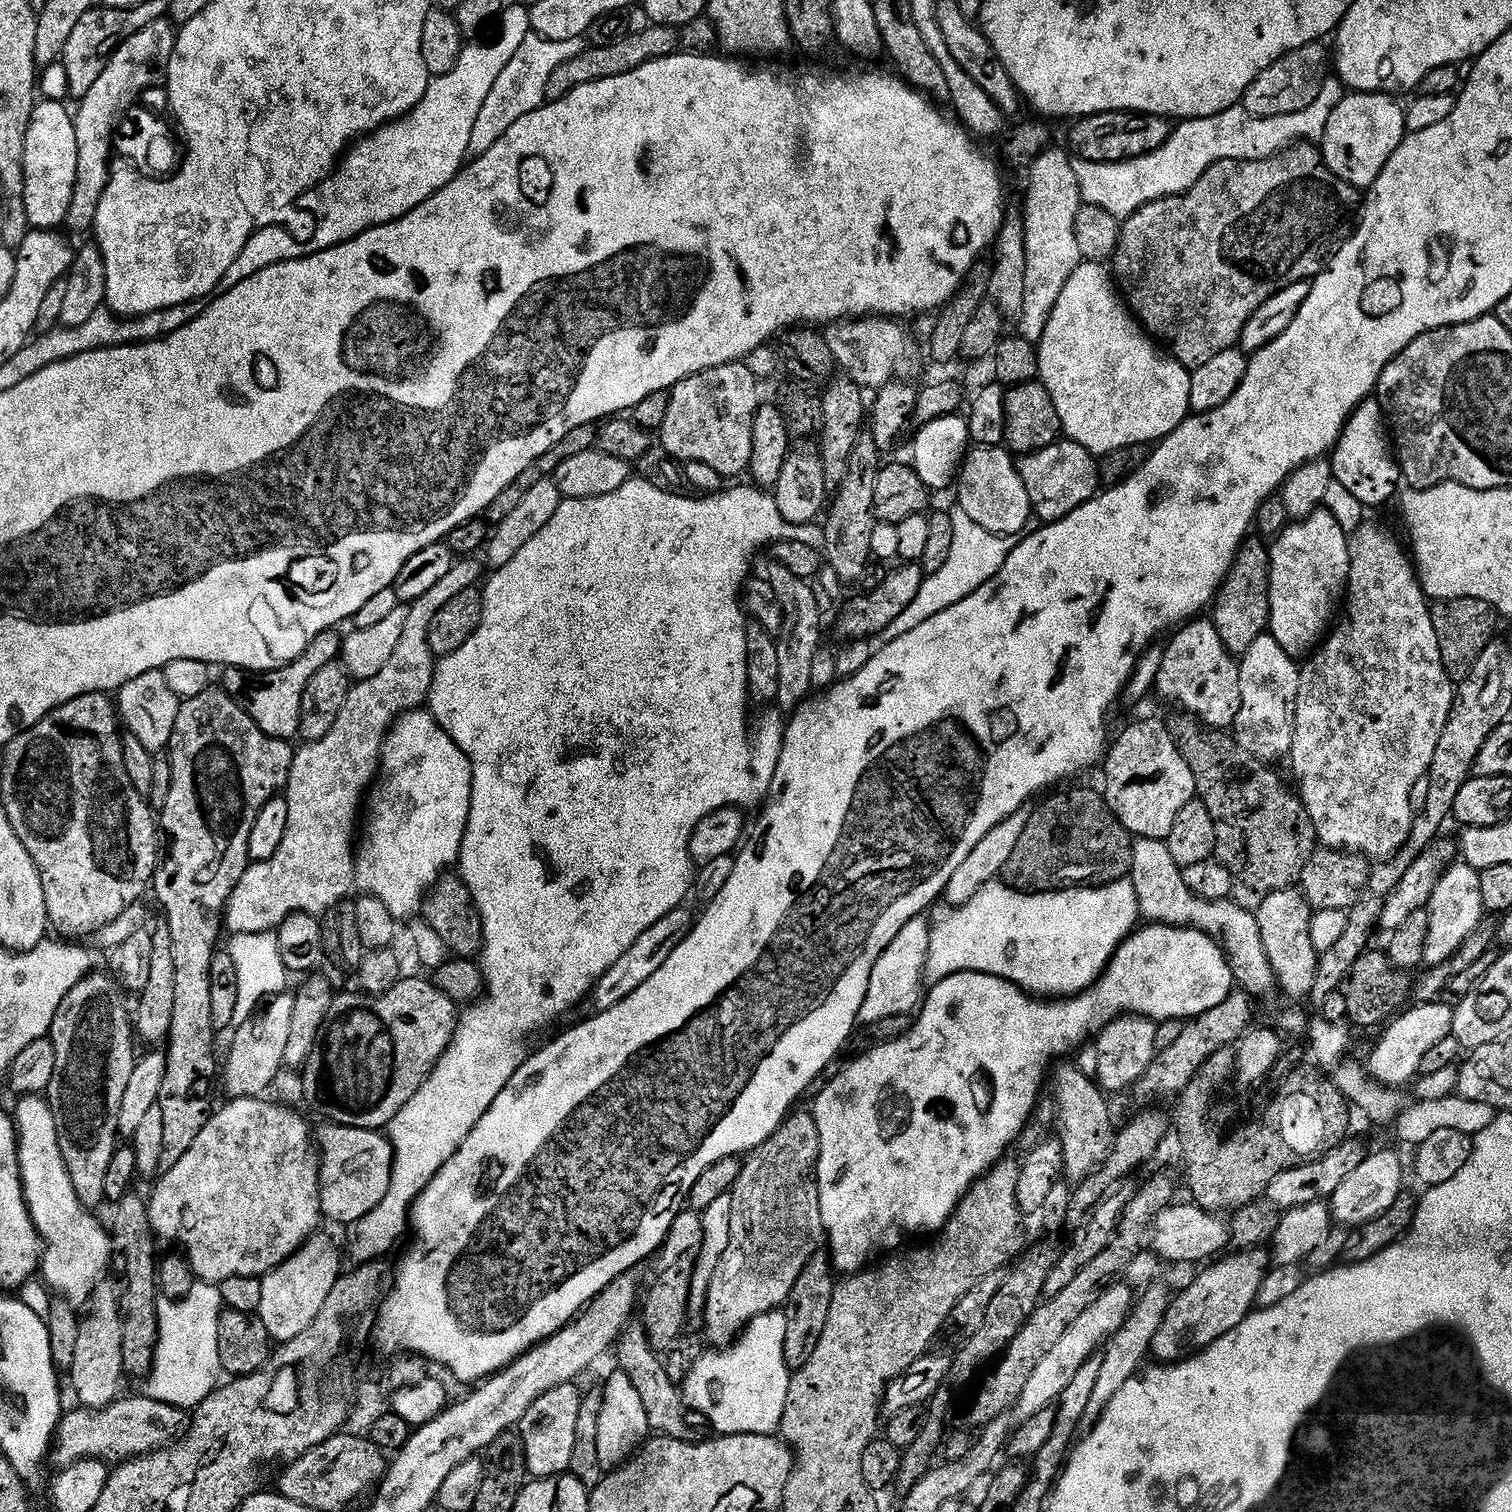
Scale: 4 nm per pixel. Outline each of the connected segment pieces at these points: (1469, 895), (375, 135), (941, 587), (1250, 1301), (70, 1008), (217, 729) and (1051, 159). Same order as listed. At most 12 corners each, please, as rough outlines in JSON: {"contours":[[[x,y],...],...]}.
{"contours":[[[1453,863],[1426,909],[1424,964],[1460,951],[1486,913],[1480,872]],[[509,3],[412,112],[300,197],[305,244],[257,227],[219,291],[394,222],[466,163],[482,102],[532,32]],[[952,516],[942,570],[880,632],[889,644],[970,598],[1002,570],[1017,537]],[[1269,1249],[1201,1267],[1150,1349],[1179,1362],[1253,1311]],[[121,981],[58,1006],[46,1099],[82,1206],[105,1203],[138,1059]],[[210,686],[167,746],[161,1173],[218,1084],[210,964],[294,755]],[[1048,146],[1029,166],[1026,291],[1017,335],[1038,344],[1084,262],[1075,163]]]}

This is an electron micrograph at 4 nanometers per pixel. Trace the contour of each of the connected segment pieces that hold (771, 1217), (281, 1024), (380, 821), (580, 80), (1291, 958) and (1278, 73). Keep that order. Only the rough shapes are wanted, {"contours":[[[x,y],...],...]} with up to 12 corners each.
{"contours":[[[796,1110],[743,1161],[702,1317],[733,1343],[821,1251],[820,1131]],[[295,995],[236,1028],[222,1064],[229,1097],[263,1097],[282,1072]],[[428,710],[384,742],[355,887],[411,921],[457,863],[472,767]],[[654,23],[562,62],[546,101],[675,56],[679,31]],[[1290,887],[1255,909],[1282,992],[1307,997],[1320,961],[1312,905]],[[1307,44],[1244,92],[1255,116],[1306,110],[1330,76],[1330,52]]]}

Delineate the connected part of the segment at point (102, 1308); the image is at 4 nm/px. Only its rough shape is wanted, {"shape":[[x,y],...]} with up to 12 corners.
{"shape":[[105,1278],[84,1316],[72,1388],[85,1408],[121,1395],[117,1281]]}

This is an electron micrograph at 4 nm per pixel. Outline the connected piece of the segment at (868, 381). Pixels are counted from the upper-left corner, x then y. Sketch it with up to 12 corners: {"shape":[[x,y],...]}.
{"shape":[[891,317],[829,323],[837,367],[877,390],[912,364]]}

